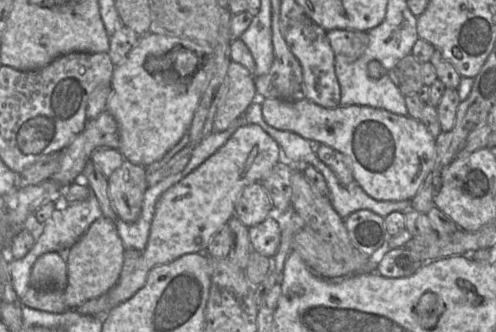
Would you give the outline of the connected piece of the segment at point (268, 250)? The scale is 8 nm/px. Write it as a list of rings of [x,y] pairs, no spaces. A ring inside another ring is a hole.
[[[274,213],[263,222],[248,228],[248,237],[253,251],[272,258],[279,247],[282,221]]]

